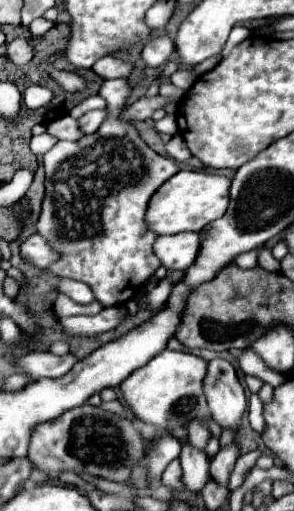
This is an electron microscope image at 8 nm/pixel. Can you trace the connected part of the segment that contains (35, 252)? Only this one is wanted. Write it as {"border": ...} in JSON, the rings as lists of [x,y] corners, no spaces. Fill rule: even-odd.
{"border":[[[39,234],[29,236],[21,244],[21,254],[27,262],[31,262],[33,266],[39,266],[39,268],[47,268],[49,264],[55,264],[61,258],[61,254],[53,252],[53,248],[49,248],[49,242]]]}

